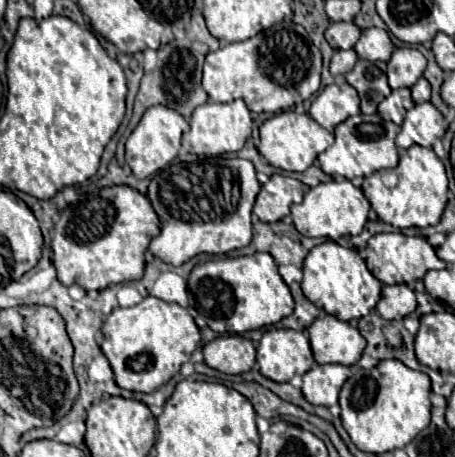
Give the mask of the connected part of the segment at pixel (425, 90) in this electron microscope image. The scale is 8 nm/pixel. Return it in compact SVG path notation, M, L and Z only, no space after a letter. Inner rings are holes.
M420 77L416 81L416 85L411 88L411 96L414 99L414 103L426 103L426 101L430 101L430 83L424 77Z

